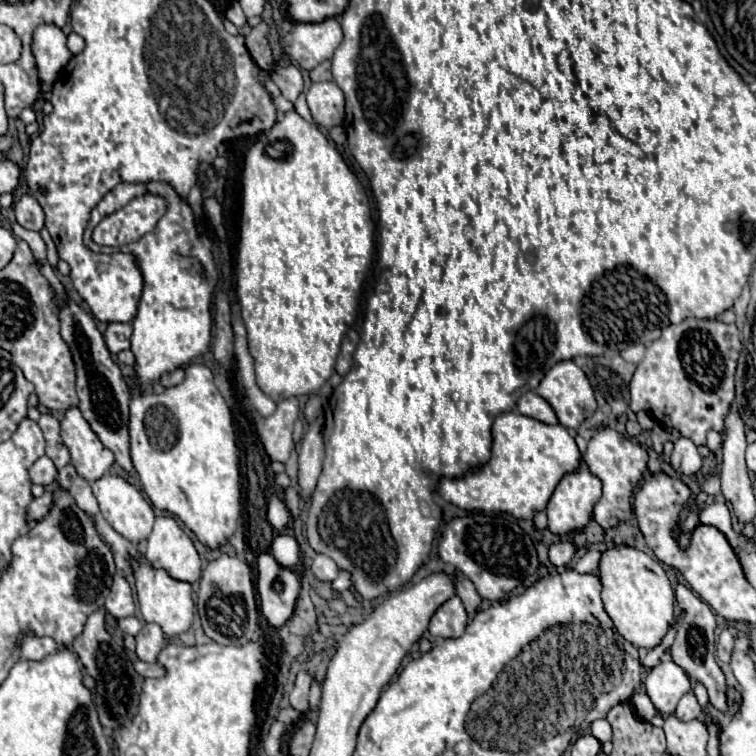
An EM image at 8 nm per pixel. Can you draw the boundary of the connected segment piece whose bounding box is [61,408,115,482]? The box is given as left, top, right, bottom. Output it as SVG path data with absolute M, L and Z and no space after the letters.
M69 408L61 420L61 438L71 452L73 466L81 478L87 482L99 480L115 462L113 452L109 452L89 428L87 420L81 416L79 408Z

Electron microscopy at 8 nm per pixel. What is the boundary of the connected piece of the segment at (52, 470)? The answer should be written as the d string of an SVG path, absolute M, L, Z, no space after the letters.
M41 456L31 468L29 468L29 476L33 484L41 484L41 486L51 486L57 480L57 468L55 464L47 458Z

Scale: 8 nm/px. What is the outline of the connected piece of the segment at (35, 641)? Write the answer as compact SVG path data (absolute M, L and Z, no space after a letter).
M25 636L21 640L21 658L27 660L43 660L49 654L55 654L59 650L59 646L55 644L55 640L51 638L39 638L39 636Z

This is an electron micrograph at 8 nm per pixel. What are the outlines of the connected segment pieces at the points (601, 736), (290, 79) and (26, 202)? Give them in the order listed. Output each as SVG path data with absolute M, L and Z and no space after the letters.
M595 720L591 724L591 734L599 740L599 742L611 742L611 726L607 720Z
M295 64L286 67L277 66L271 73L271 79L279 87L281 94L291 102L303 91L303 77Z
M23 194L19 198L19 202L15 204L13 212L15 212L15 220L23 228L35 230L35 232L43 230L43 226L45 226L45 214L43 214L43 208L39 206L39 202L31 194Z

